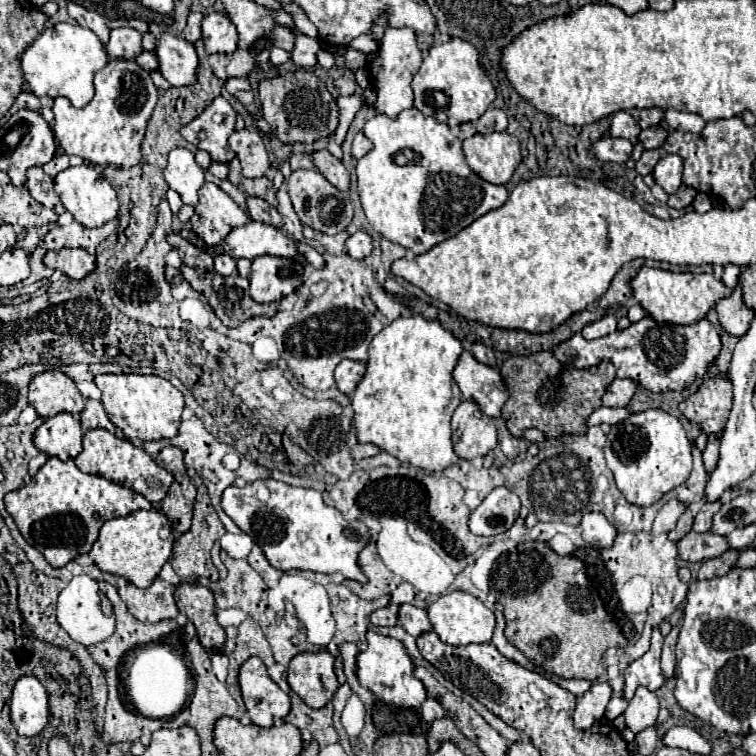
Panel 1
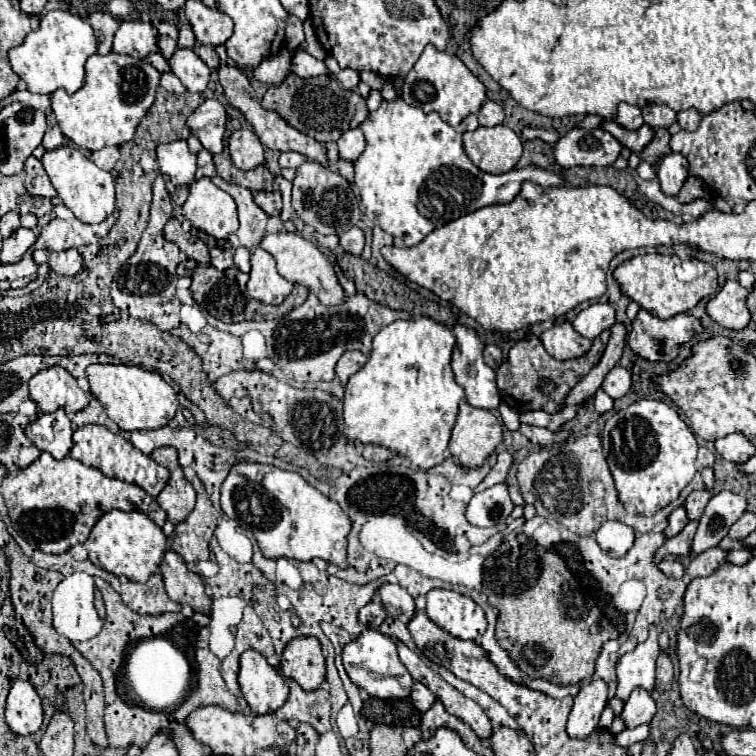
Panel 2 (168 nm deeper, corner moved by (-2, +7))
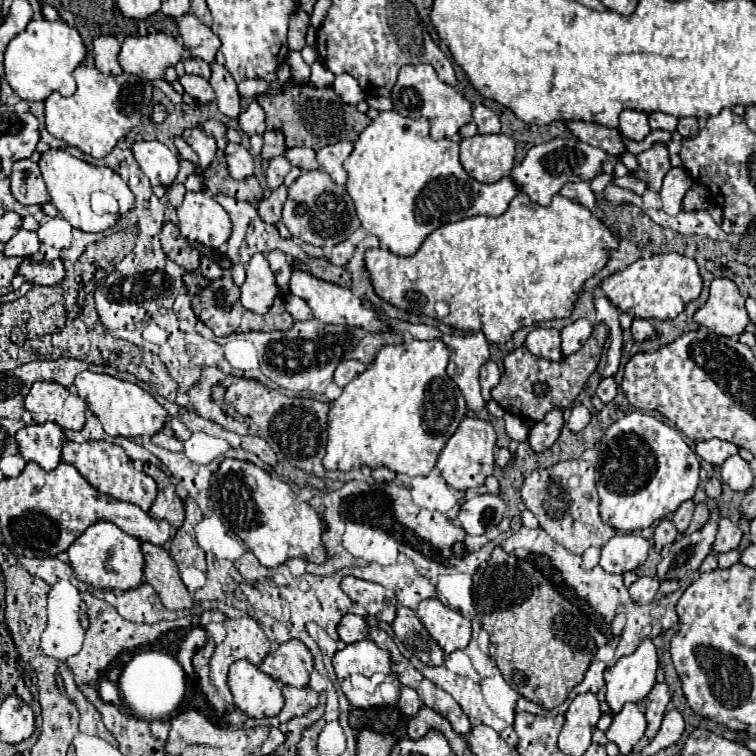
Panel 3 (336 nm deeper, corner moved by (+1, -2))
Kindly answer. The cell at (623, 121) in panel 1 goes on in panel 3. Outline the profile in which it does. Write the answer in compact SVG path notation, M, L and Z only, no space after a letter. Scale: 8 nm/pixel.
M624 110L620 114L620 126L618 130L636 142L642 142L648 134L650 134L650 126L648 126L648 114L646 112L638 112L638 110Z

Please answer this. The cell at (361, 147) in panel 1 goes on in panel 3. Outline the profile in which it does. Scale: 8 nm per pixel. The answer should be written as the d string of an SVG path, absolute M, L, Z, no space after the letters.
M342 140L342 142L330 144L328 148L320 148L320 150L316 152L316 160L318 160L320 168L326 170L326 172L330 174L330 178L332 178L336 184L340 184L340 186L344 186L344 184L346 184L346 178L348 178L342 162L350 156L352 148L354 148L352 142Z

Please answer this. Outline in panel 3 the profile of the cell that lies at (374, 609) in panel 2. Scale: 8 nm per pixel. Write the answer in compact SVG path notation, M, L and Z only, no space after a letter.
M346 614L340 624L338 624L338 636L342 642L352 644L358 640L364 640L368 636L368 628L366 628L366 620L362 616L356 614Z

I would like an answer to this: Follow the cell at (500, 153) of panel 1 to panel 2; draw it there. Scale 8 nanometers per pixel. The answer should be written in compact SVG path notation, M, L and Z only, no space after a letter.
M505 125L477 127L463 135L463 147L469 159L485 173L507 173L521 157L521 139Z

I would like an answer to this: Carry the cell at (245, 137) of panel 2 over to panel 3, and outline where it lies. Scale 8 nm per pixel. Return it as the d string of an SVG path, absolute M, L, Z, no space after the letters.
M228 144L224 152L228 162L228 172L232 178L242 180L254 174L254 158L242 144Z

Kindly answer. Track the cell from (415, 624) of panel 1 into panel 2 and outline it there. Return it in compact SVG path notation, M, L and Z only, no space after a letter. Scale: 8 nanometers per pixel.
M387 583L379 589L379 597L387 613L401 623L409 623L415 617L415 599L403 587Z

